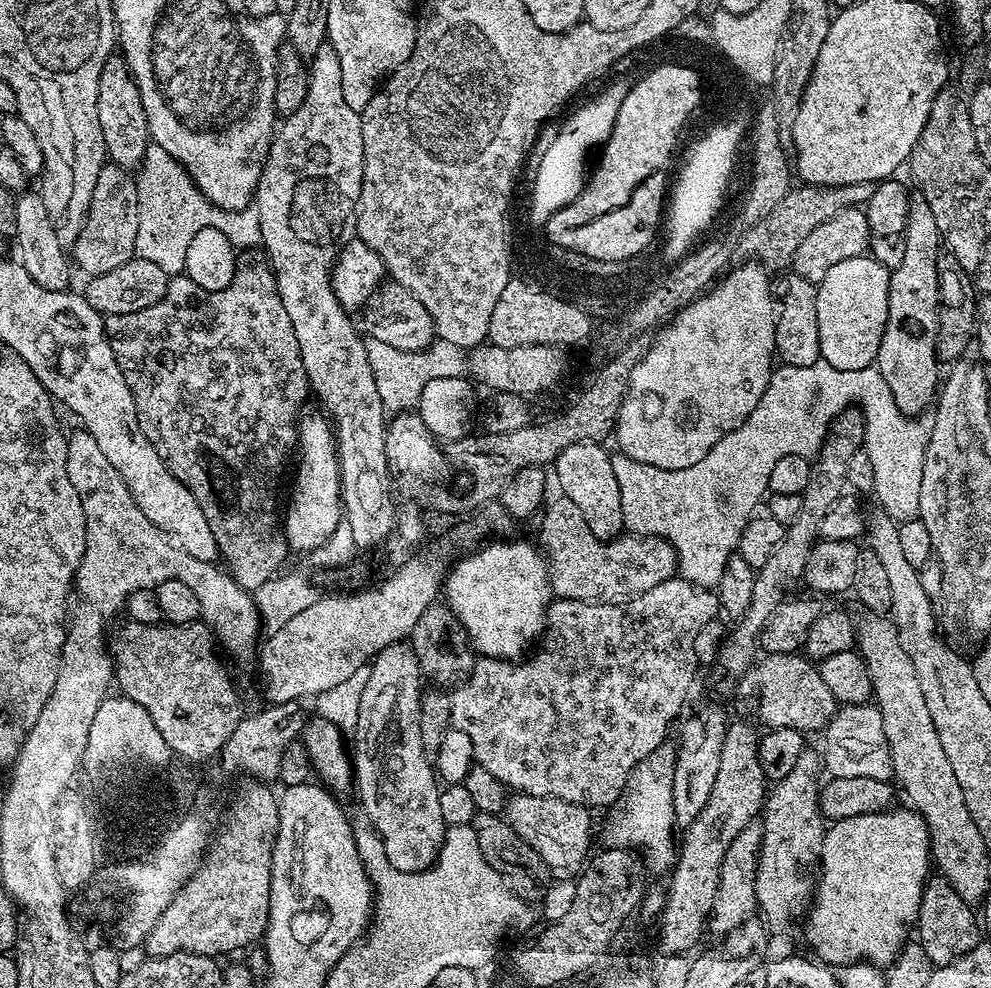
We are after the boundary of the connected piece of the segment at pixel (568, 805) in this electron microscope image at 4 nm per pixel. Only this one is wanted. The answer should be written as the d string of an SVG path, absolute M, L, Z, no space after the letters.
M516 794L509 799L506 819L509 826L546 862L553 877L575 877L589 859L588 847L592 844L592 816L589 809L574 802L562 802L562 798L526 796Z

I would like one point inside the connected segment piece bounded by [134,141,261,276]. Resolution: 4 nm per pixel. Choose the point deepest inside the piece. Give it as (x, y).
(171, 210)

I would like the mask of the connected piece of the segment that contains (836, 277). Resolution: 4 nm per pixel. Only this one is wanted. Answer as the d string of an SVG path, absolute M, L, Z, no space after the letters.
M870 254L846 258L816 285L820 358L838 370L862 370L876 363L878 346L886 330L890 302L890 269Z

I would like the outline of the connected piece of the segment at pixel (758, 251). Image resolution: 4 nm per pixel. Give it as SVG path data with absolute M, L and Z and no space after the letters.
M851 183L850 186L840 187L818 187L816 185L799 185L789 189L788 193L780 200L777 200L770 214L766 214L752 227L747 229L741 236L739 242L735 245L735 253L742 258L751 258L753 261L759 262L765 269L780 268L776 270L784 270L789 267L794 258L794 253L798 250L798 244L803 241L814 230L814 227L820 226L822 222L828 221L830 217L834 217L841 210L851 207L859 207L866 204L873 194L875 185L870 183Z

